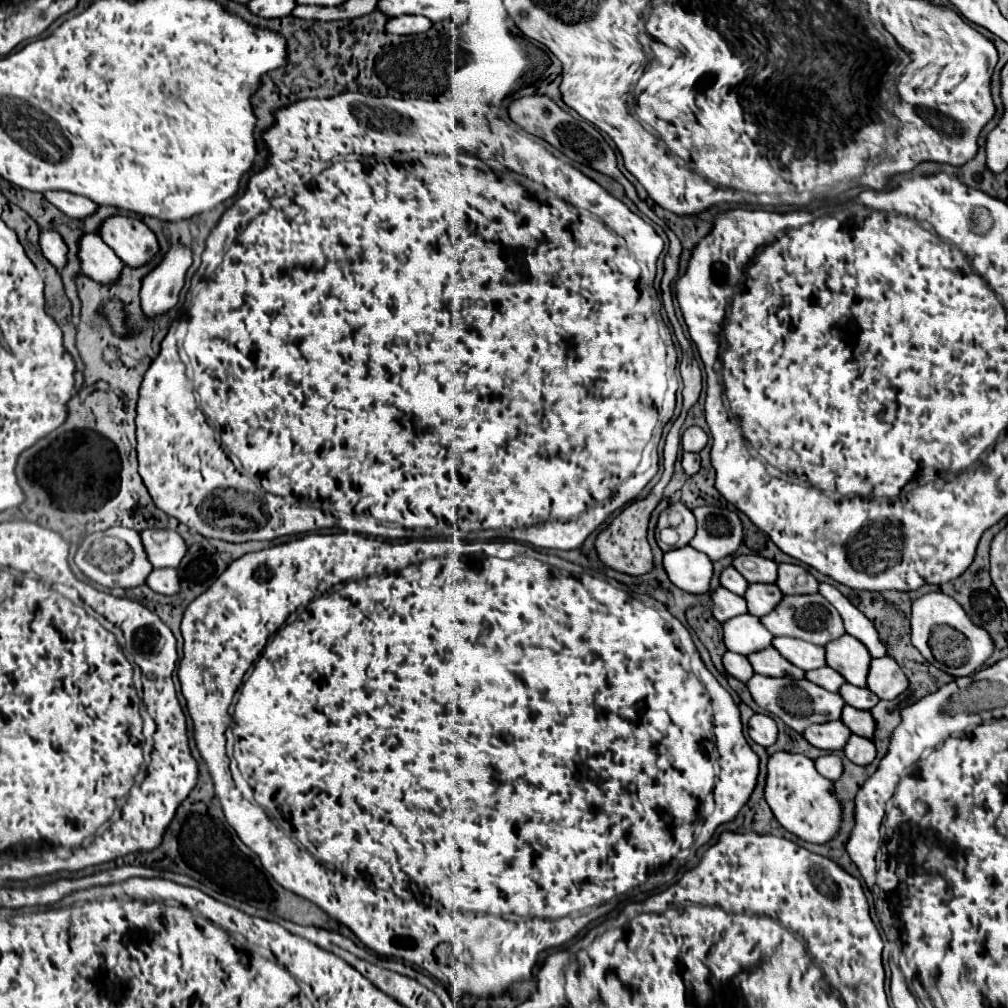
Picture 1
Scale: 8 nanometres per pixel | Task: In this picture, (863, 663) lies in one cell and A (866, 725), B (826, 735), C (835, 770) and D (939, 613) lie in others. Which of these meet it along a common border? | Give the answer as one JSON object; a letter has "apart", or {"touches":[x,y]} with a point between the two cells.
{"A":"apart","B":"apart","C":"apart","D":"apart"}

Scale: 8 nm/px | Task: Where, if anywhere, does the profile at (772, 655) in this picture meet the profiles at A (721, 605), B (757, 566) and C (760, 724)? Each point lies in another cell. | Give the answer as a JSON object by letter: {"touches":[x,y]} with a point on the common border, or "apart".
{"A":"apart","B":"apart","C":"apart"}

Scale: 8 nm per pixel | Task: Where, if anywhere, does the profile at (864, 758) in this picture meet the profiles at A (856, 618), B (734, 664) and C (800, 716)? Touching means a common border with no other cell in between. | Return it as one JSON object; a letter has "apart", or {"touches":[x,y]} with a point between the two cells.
{"A":"apart","B":"apart","C":"apart"}

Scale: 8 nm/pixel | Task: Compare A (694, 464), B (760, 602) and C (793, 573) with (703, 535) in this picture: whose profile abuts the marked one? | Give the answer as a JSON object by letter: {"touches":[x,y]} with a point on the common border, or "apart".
{"A":"apart","B":"apart","C":"apart"}

